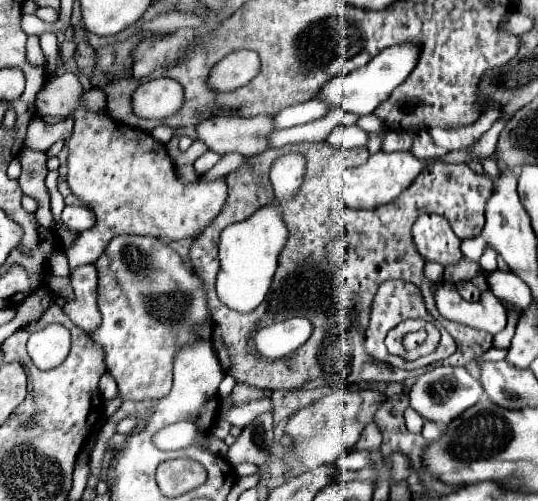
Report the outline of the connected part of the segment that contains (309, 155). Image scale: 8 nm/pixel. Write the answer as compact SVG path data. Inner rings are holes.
M325 141L303 142L293 148L307 158L305 184L293 202L289 200L281 204L283 218L289 228L289 240L279 256L279 268L271 290L257 310L249 314L235 312L221 304L215 294L215 276L219 272L219 234L229 224L241 222L253 214L253 206L257 206L259 200L259 176L255 176L255 168L239 168L225 176L229 188L227 202L217 218L193 240L189 250L193 272L203 280L207 294L207 306L213 318L213 348L223 370L237 382L247 382L263 390L277 390L277 360L259 358L257 352L249 348L249 336L269 322L279 322L291 316L307 316L315 324L313 334L321 334L321 322L333 322L333 314L345 314L345 318L349 318L349 306L353 306L353 302L371 302L377 288L389 278L421 278L421 292L433 292L435 286L423 276L425 262L411 240L413 222L425 212L435 212L449 220L459 238L475 238L481 234L481 226L485 224L485 204L493 192L491 178L475 174L467 164L437 162L435 166L423 168L397 202L373 210L351 210L347 204L347 176L351 168L368 160L367 148L334 147ZM343 234L349 240L347 262L343 268L337 268L325 260L325 242Z

